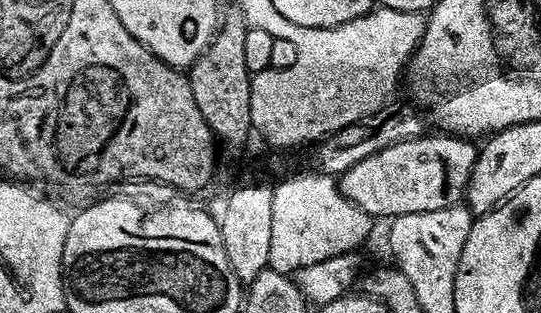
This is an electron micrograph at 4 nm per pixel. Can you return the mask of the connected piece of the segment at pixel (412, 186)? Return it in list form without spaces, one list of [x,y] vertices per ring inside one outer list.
[[[423,134],[408,138],[407,141],[396,142],[387,149],[369,154],[368,158],[356,162],[337,177],[338,188],[350,203],[360,206],[360,210],[372,218],[393,218],[457,205],[465,197],[478,148],[470,138],[437,135]]]

